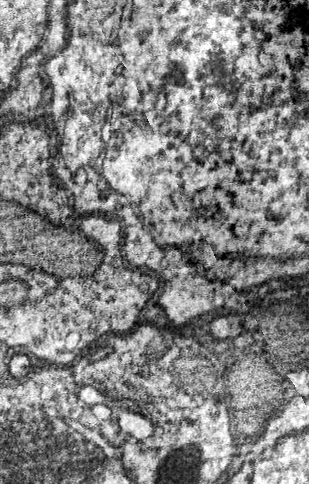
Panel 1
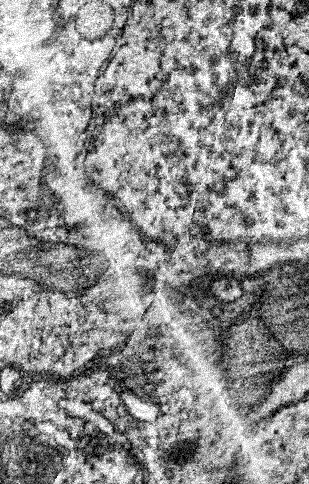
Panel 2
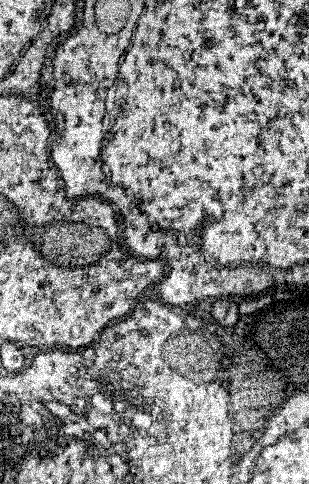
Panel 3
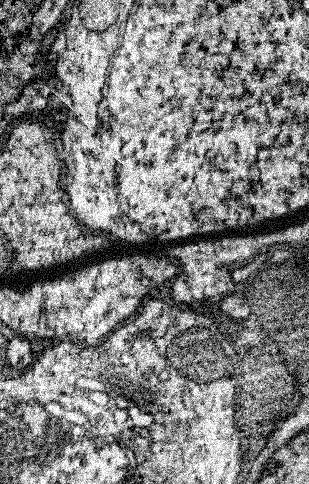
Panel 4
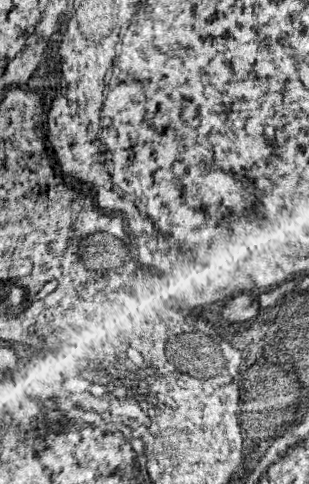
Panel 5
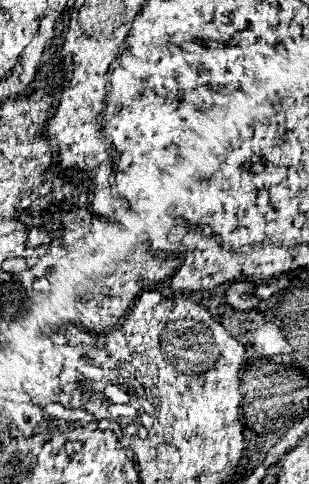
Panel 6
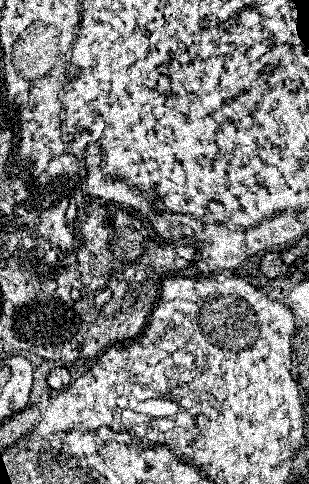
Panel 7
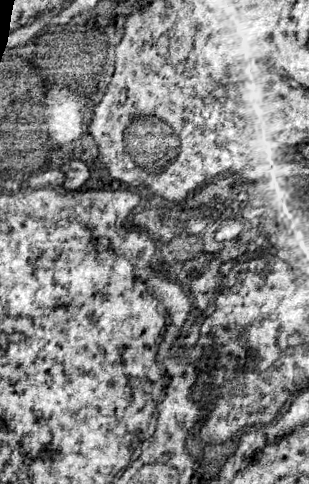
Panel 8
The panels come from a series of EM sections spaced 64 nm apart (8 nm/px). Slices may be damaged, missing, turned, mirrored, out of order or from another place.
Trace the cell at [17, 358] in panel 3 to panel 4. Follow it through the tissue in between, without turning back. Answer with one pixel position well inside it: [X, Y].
[20, 352]

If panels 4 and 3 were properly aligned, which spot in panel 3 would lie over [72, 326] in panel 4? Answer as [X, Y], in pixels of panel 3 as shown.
[62, 330]

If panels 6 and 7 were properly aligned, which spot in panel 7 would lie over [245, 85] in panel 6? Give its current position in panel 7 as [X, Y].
[186, 60]

